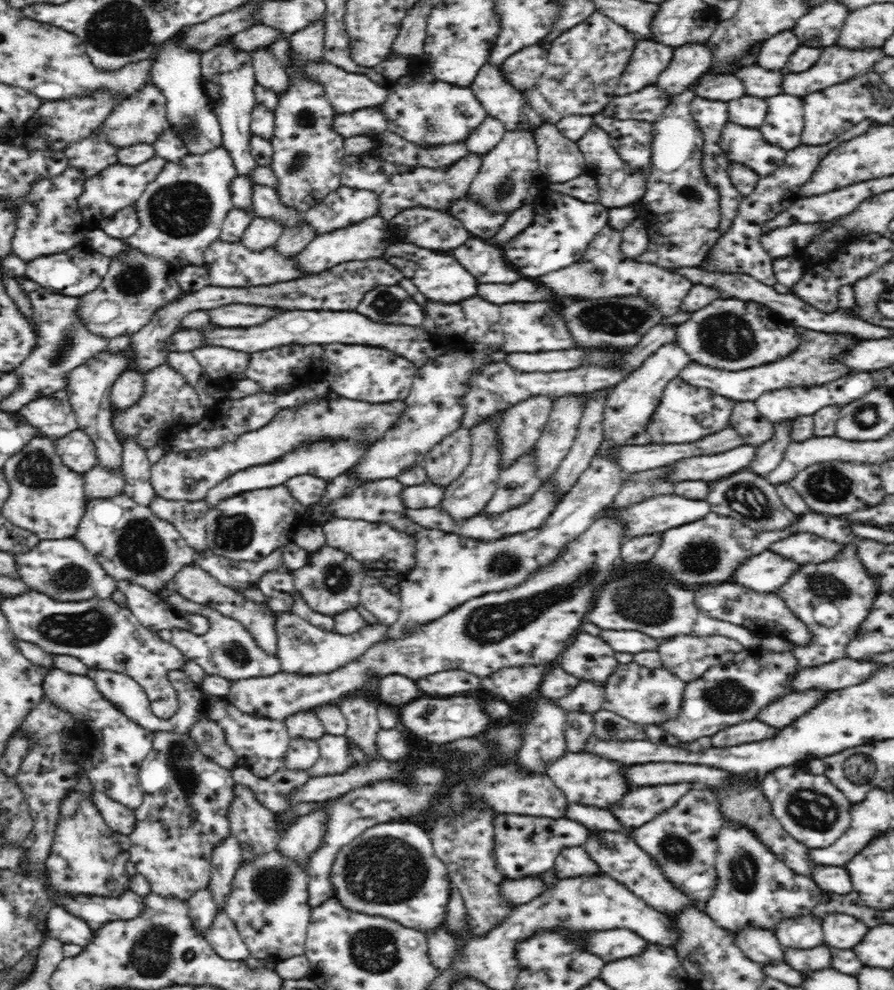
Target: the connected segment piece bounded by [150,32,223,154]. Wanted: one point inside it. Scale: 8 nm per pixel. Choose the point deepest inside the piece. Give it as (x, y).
(176, 69)

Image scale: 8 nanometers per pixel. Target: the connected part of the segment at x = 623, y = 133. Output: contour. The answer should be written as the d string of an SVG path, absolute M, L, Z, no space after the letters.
M602 112L593 116L593 123L610 136L612 148L630 169L651 172L652 123L608 118Z

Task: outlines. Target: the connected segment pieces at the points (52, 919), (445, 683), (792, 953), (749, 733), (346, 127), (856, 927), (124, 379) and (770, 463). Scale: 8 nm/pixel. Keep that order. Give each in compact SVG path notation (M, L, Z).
M54 905L46 916L47 936L54 937L62 943L77 944L84 947L90 944L91 932L94 932L90 925L82 918L74 916L62 905Z
M454 669L423 676L415 681L422 695L452 696L480 688L480 678L465 670Z
M826 944L816 948L786 948L784 951L784 960L794 970L824 970L832 966L832 955Z
M760 720L732 724L712 735L712 746L726 748L734 744L750 744L751 741L766 740L775 734L775 728Z
M380 106L361 109L352 113L338 115L334 119L334 130L345 139L354 136L372 136L388 131L388 119Z
M828 914L821 921L826 944L840 950L852 950L854 944L858 944L858 940L862 940L868 932L864 922L846 914Z
M135 370L124 371L122 376L114 382L109 401L111 408L122 409L131 407L141 398L146 390L144 375Z
M782 420L774 424L774 436L755 448L754 458L750 461L746 470L753 471L758 476L766 477L780 464L786 447L792 443L791 422L794 420Z

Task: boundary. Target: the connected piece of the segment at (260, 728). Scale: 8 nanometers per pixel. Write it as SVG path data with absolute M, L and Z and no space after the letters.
M202 693L199 708L198 720L202 720L202 718L214 720L223 730L226 743L236 753L236 764L246 767L258 778L266 778L285 766L285 756L289 752L290 741L285 721L242 713L241 709L230 704L225 697L212 696L211 694Z

